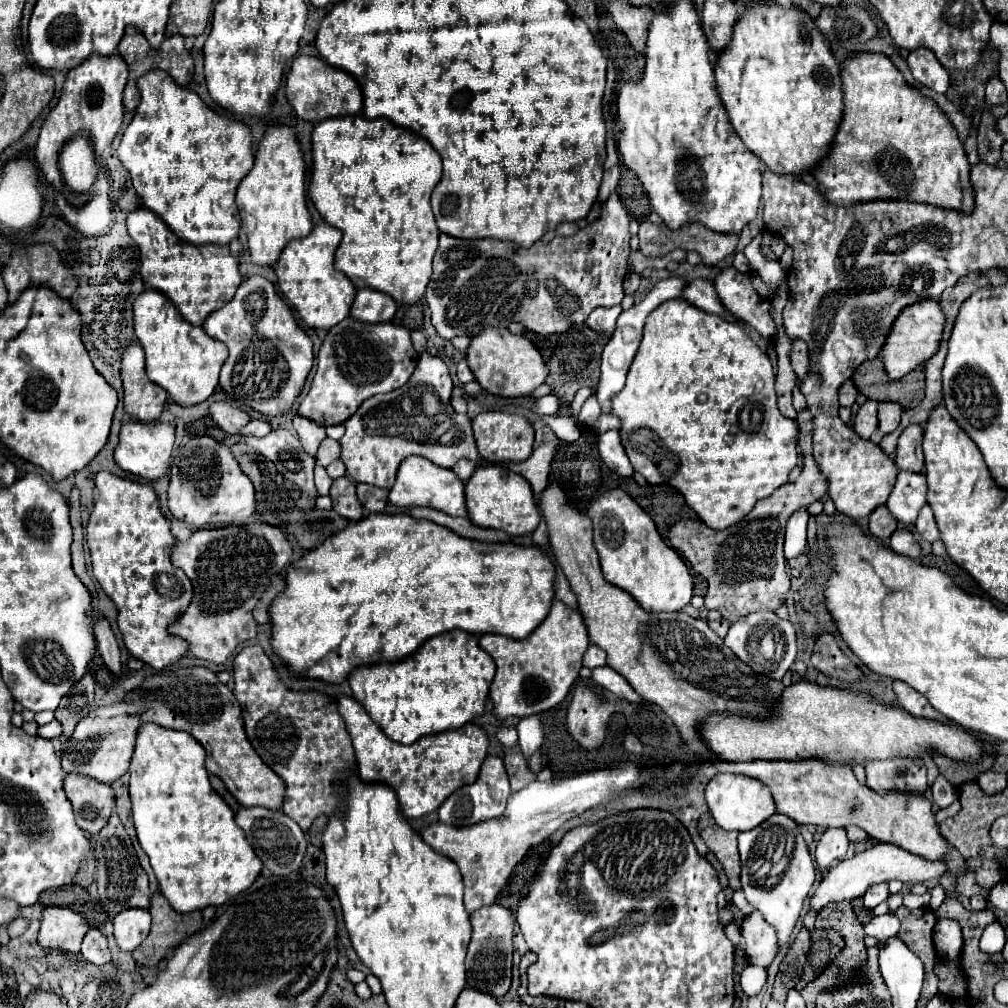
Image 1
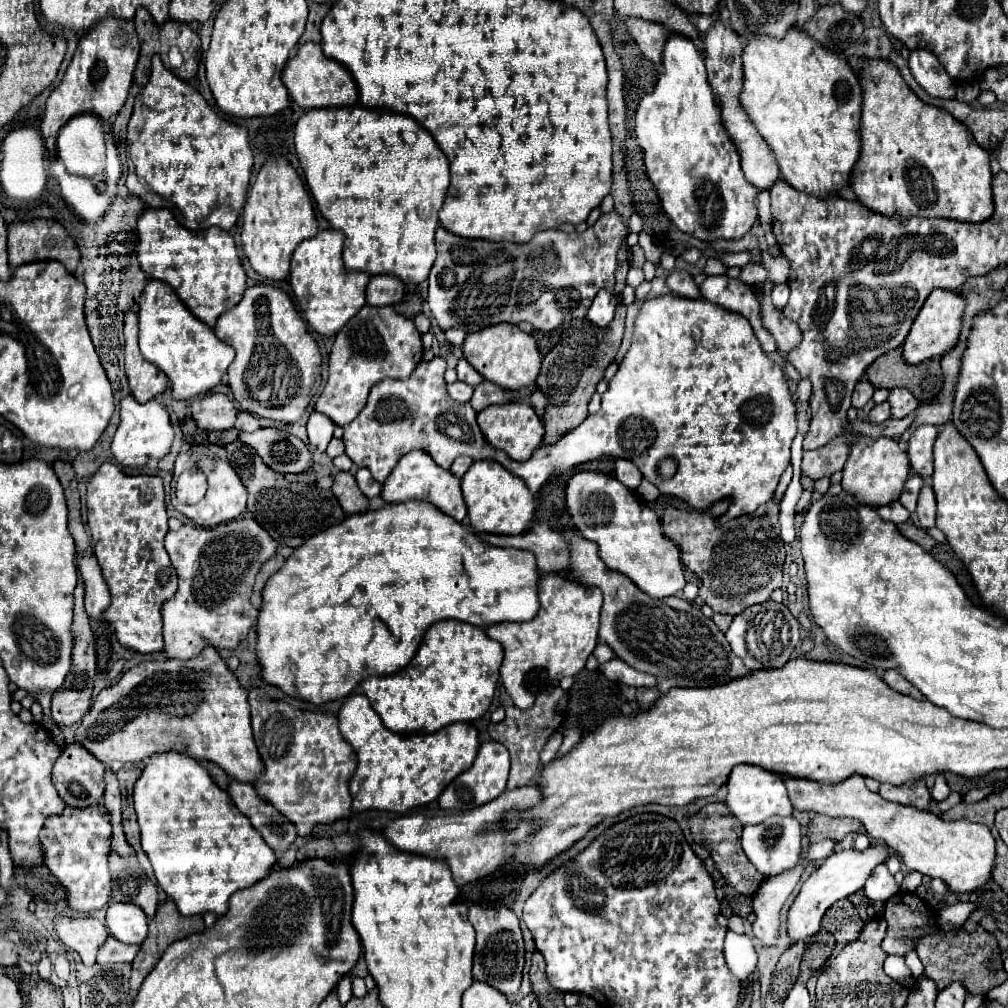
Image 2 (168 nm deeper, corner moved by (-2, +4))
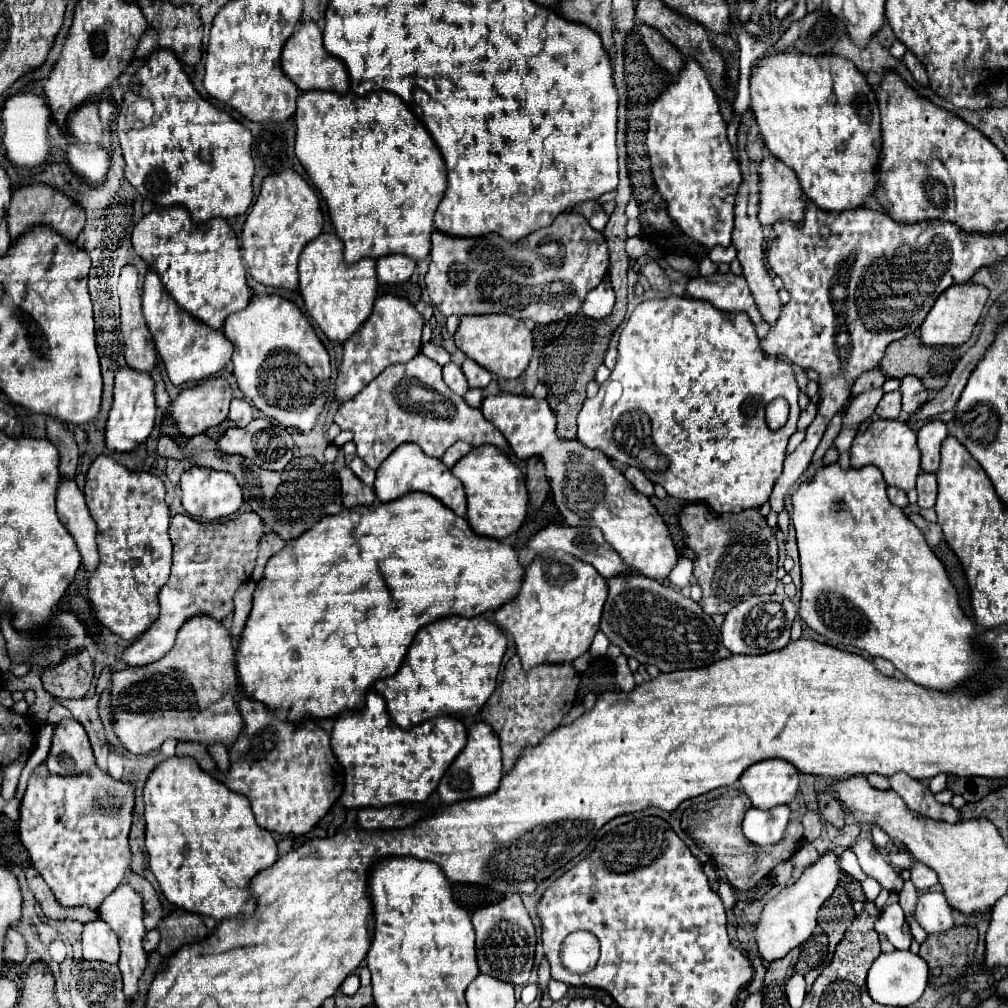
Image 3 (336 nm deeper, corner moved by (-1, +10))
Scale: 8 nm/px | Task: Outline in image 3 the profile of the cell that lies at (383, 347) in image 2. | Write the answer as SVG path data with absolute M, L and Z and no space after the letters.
M390 293L380 295L374 303L370 319L358 329L358 333L350 341L344 343L344 361L336 381L336 397L340 399L340 403L348 401L348 397L354 397L358 391L362 391L364 385L376 379L386 367L394 363L406 363L414 355L418 355L422 347L422 327L422 317L412 303Z

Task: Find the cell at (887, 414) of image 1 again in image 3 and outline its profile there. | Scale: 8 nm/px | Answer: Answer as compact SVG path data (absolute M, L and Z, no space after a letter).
M906 375L902 379L900 393L902 393L902 411L904 411L904 415L916 413L928 401L928 389L924 387L922 381L918 381L918 377L912 377L912 375Z

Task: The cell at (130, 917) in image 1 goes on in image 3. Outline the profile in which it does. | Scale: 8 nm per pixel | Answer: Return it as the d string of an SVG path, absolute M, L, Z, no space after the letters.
M122 883L120 889L116 889L116 893L110 893L110 897L100 905L100 917L112 927L112 931L118 935L120 939L120 947L122 947L122 955L118 961L122 979L124 979L124 995L126 995L126 1003L134 1001L138 995L138 981L144 973L144 965L146 965L146 951L142 947L142 939L146 933L146 927L142 923L142 897L128 885Z

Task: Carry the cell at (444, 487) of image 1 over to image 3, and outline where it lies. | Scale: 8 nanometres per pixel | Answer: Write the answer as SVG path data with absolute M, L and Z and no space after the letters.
M400 445L376 471L374 493L382 503L388 503L410 491L428 493L428 495L436 497L444 507L452 509L456 515L460 515L460 517L466 515L466 493L464 493L464 487L460 485L460 481L452 475L452 471L440 459L428 457L418 445Z

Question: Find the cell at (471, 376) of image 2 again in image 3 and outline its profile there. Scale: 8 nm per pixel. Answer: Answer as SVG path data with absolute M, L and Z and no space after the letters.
M466 359L466 361L464 361L462 371L464 371L466 381L468 381L468 385L470 385L472 389L474 389L474 387L484 389L484 387L492 381L492 373L490 373L490 371L486 371L484 367L480 367L478 363L474 363L472 359Z

